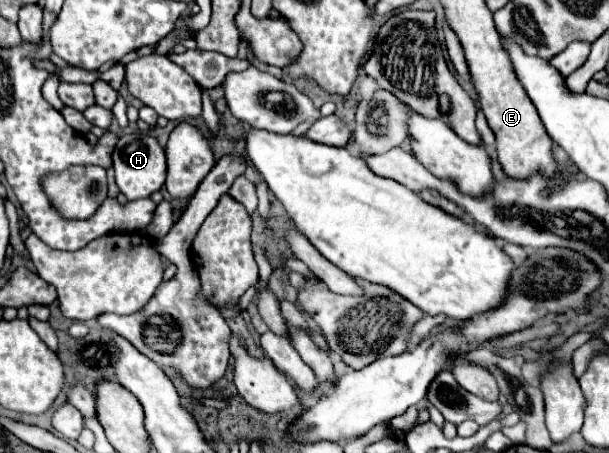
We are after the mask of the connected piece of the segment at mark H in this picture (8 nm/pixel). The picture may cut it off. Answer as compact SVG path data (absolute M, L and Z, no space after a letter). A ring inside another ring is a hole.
M140 132L124 134L118 140L112 158L114 158L116 184L120 188L120 193L117 197L120 204L126 204L127 198L128 200L148 198L152 192L162 188L162 184L166 180L166 156L164 156L164 150L162 150L162 146L158 144L156 138L152 138L148 134L140 134Z

